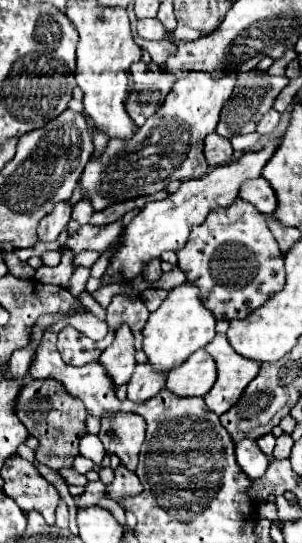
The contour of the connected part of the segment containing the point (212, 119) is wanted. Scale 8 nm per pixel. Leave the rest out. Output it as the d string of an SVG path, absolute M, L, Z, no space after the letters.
M222 70L218 72L218 78L214 78L216 72L186 72L182 78L178 78L166 98L166 102L160 106L158 112L164 112L162 116L168 118L176 118L182 124L190 126L190 156L196 160L196 166L206 166L204 156L200 156L202 152L202 142L204 138L214 132L216 124L218 124L218 116L220 110L224 106L224 102L230 98L236 80L238 80L238 72L234 70Z

